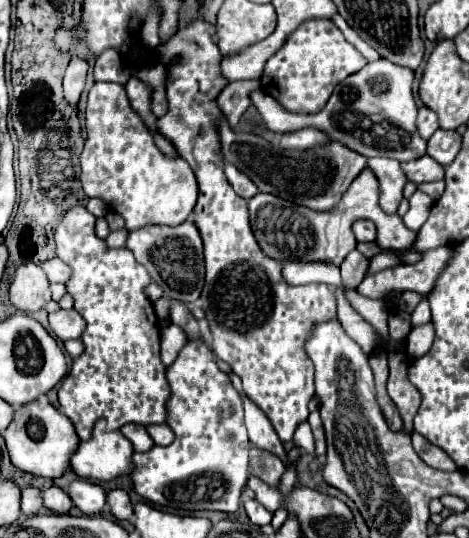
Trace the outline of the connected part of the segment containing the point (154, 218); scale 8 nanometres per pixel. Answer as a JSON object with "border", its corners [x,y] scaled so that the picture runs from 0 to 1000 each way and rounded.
{"border":[[[205,152],[183,201],[188,257],[171,290],[175,349],[183,364],[213,368],[269,409],[273,428],[316,416],[380,420],[418,383],[422,338],[397,297],[354,294],[328,268],[320,242],[269,190],[260,156]]]}

